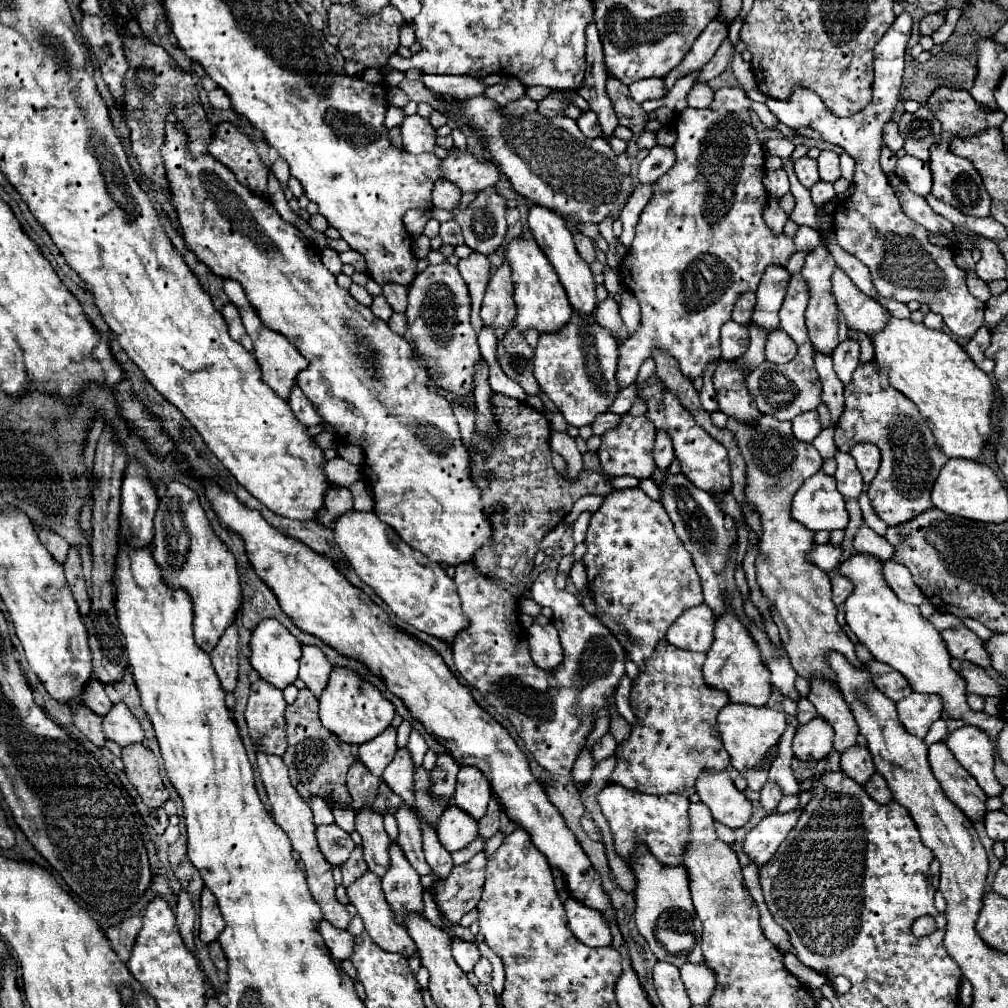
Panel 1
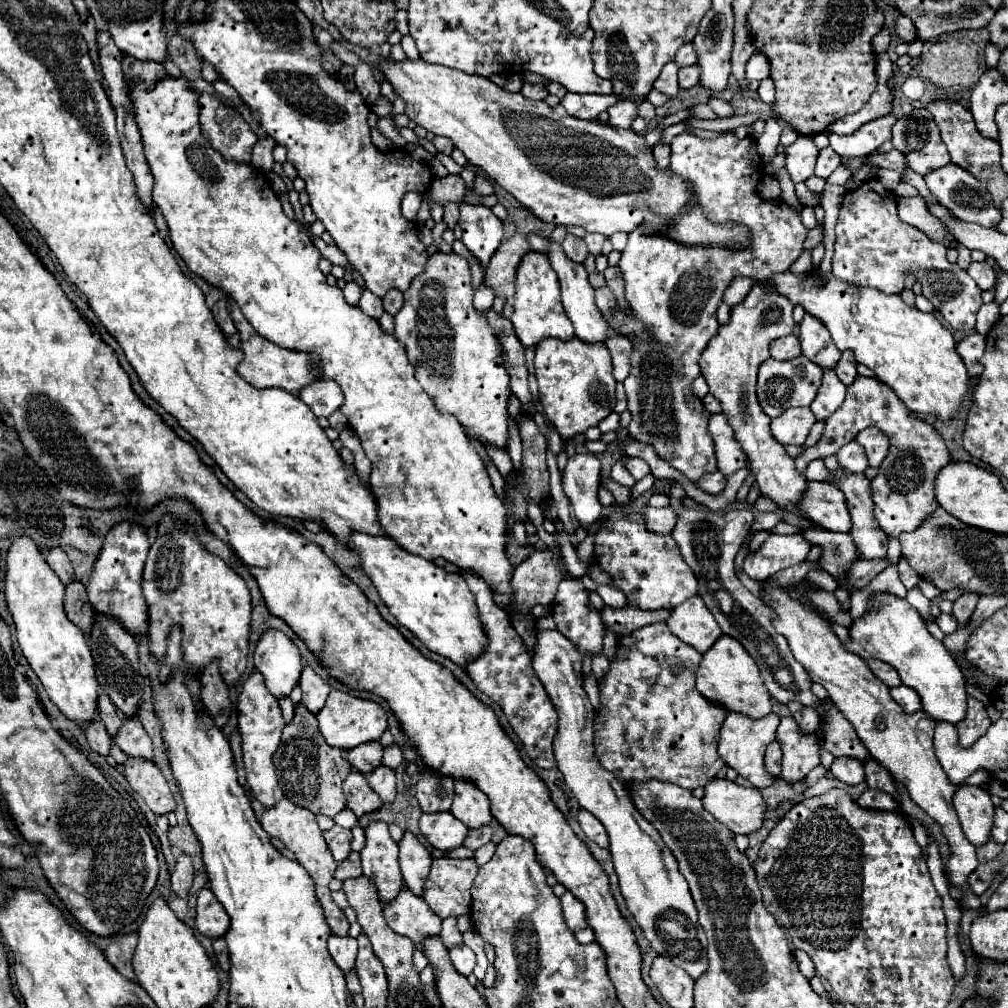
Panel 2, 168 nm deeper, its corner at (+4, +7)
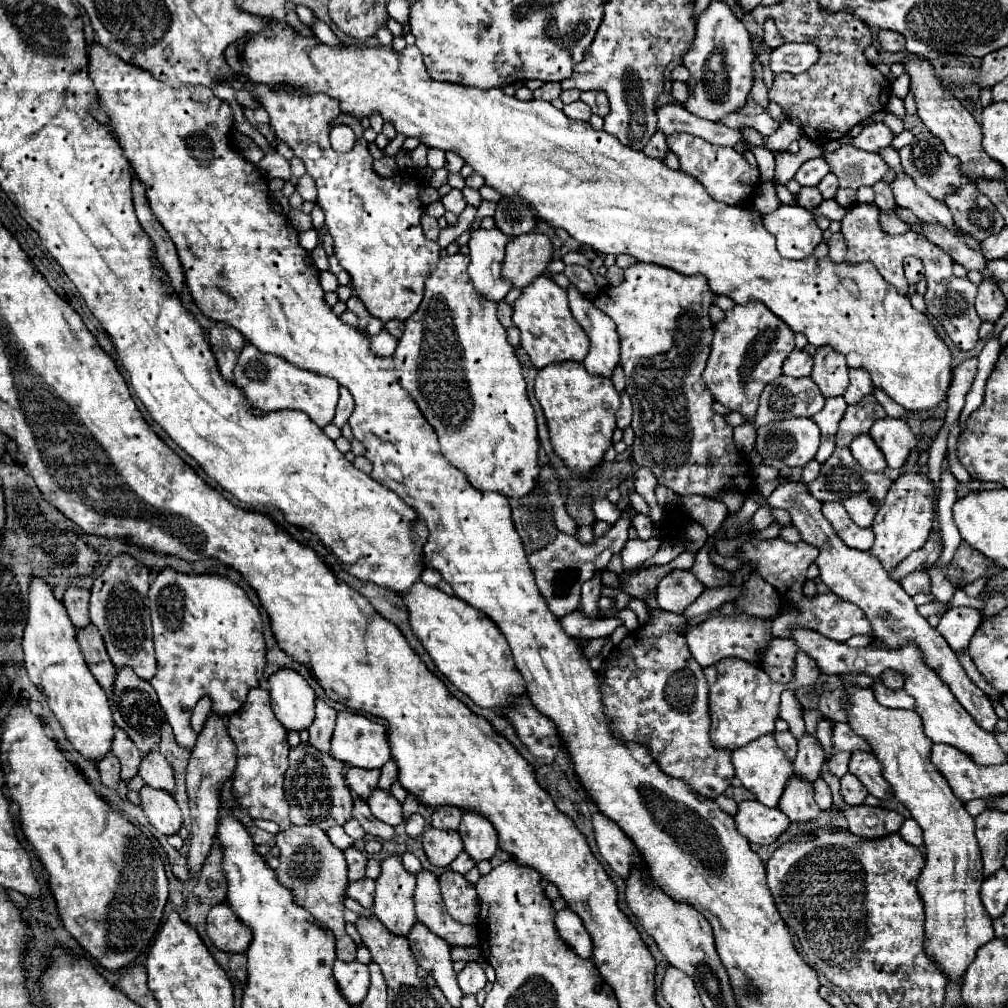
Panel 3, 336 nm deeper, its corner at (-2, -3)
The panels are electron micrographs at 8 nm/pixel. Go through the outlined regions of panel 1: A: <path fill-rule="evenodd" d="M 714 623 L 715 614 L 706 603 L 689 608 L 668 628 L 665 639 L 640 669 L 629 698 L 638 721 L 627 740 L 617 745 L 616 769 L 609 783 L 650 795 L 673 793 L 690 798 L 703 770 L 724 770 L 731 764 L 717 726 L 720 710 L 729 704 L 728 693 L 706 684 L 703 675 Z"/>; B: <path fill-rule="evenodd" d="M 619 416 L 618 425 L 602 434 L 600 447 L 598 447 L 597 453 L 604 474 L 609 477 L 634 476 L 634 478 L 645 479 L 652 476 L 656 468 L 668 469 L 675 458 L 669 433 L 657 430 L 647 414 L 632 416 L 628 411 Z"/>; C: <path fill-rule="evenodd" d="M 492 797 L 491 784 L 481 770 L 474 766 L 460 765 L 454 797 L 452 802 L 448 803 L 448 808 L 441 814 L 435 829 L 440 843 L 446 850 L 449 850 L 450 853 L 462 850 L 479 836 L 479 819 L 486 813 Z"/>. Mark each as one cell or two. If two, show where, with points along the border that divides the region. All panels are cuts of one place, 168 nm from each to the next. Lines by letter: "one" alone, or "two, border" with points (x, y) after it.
A: two, border (664, 639), (677, 647), (705, 653)
B: two, border (657, 430), (652, 445), (652, 459), (657, 467)
C: two, border (451, 803), (458, 805), (470, 816), (478, 820)

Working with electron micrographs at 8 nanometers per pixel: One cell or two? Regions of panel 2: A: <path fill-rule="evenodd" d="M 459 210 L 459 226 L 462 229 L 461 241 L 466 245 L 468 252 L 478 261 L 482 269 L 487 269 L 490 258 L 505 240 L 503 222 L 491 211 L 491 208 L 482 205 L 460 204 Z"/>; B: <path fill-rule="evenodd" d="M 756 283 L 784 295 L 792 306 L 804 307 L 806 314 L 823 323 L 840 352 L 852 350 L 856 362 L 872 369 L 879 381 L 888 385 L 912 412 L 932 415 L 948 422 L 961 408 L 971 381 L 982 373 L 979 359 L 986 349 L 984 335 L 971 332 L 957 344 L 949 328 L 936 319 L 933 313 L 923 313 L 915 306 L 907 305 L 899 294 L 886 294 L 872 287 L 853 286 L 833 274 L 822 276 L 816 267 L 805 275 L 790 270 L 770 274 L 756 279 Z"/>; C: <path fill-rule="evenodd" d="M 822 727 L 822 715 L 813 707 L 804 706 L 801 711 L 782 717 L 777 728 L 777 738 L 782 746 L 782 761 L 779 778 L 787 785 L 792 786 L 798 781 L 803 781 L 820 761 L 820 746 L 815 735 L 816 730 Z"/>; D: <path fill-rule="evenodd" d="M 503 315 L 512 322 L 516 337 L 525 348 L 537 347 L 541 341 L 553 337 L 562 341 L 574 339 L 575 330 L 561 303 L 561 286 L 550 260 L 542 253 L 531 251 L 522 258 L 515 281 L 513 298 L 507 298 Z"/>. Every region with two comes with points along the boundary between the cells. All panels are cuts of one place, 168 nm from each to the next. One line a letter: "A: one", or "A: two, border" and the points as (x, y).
A: one
B: two, border (957, 344), (955, 351), (971, 380)
C: two, border (791, 716), (801, 732), (804, 734), (814, 734)
D: one

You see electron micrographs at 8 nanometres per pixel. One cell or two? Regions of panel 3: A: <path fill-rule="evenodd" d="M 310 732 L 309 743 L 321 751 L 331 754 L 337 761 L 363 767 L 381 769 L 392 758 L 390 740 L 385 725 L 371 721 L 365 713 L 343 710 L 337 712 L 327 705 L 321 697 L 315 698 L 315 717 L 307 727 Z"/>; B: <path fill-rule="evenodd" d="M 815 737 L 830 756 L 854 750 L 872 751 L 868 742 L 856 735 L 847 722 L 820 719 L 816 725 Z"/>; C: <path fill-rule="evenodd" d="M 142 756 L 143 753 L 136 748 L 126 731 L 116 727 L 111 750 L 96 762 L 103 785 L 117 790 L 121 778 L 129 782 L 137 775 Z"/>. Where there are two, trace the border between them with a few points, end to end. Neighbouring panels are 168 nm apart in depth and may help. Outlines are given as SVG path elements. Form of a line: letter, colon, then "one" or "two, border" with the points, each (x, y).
A: two, border (337, 712), (328, 750), (330, 753)
B: two, border (830, 720), (831, 737), (829, 753)
C: two, border (111, 749), (111, 752), (119, 760), (121, 777)

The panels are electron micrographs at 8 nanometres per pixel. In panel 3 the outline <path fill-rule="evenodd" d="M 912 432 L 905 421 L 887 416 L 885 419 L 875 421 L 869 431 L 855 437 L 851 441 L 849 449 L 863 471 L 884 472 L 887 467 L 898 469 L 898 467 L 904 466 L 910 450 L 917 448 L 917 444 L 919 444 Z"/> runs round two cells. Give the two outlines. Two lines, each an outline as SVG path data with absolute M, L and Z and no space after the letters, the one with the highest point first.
M886 417L875 421L869 429L871 440L882 451L886 465L892 469L904 466L910 450L917 448L917 441L913 431L905 421Z
M868 431L855 437L855 439L851 441L849 449L863 471L884 472L887 468L882 451L874 444L874 440L871 440Z

